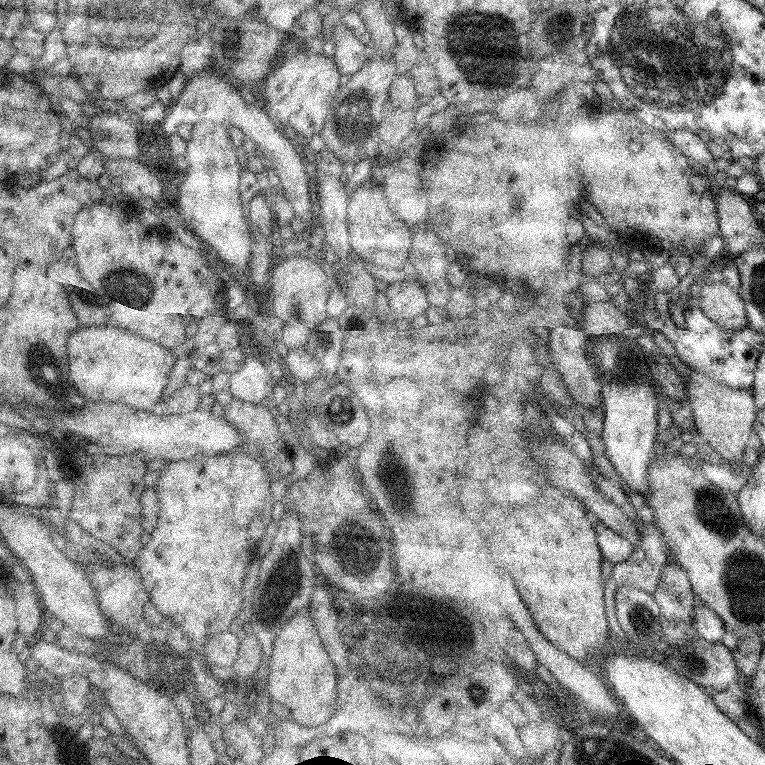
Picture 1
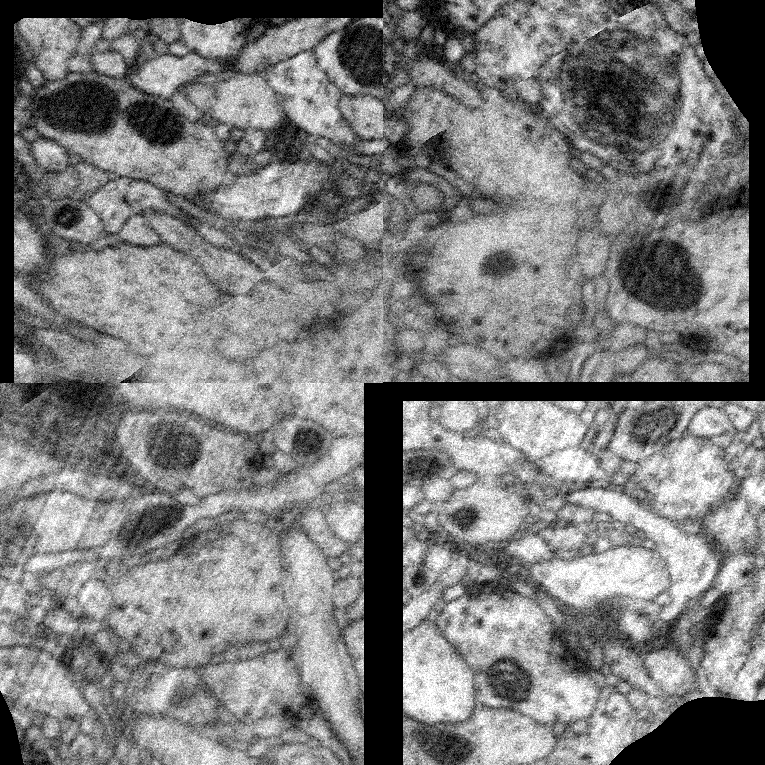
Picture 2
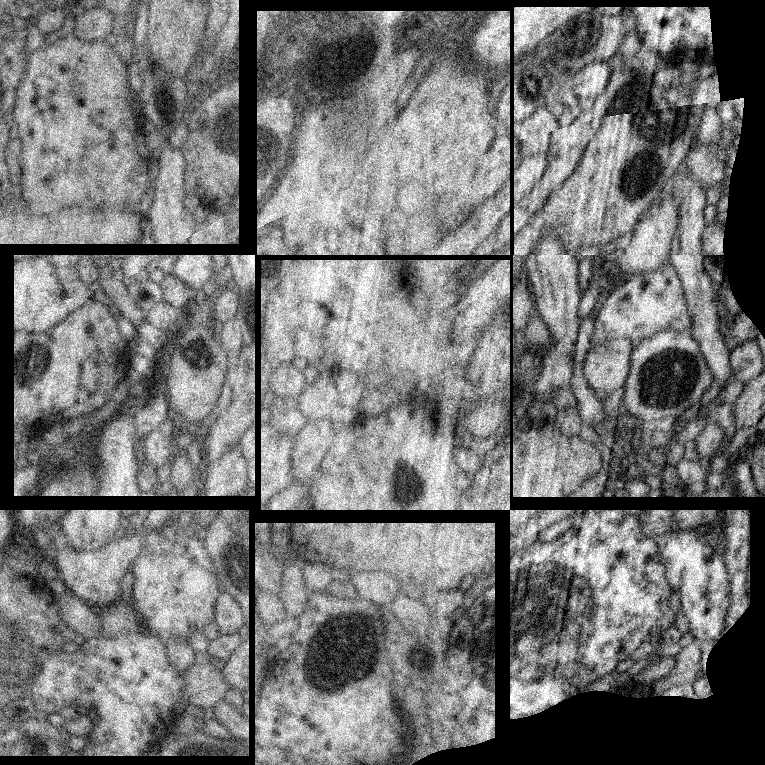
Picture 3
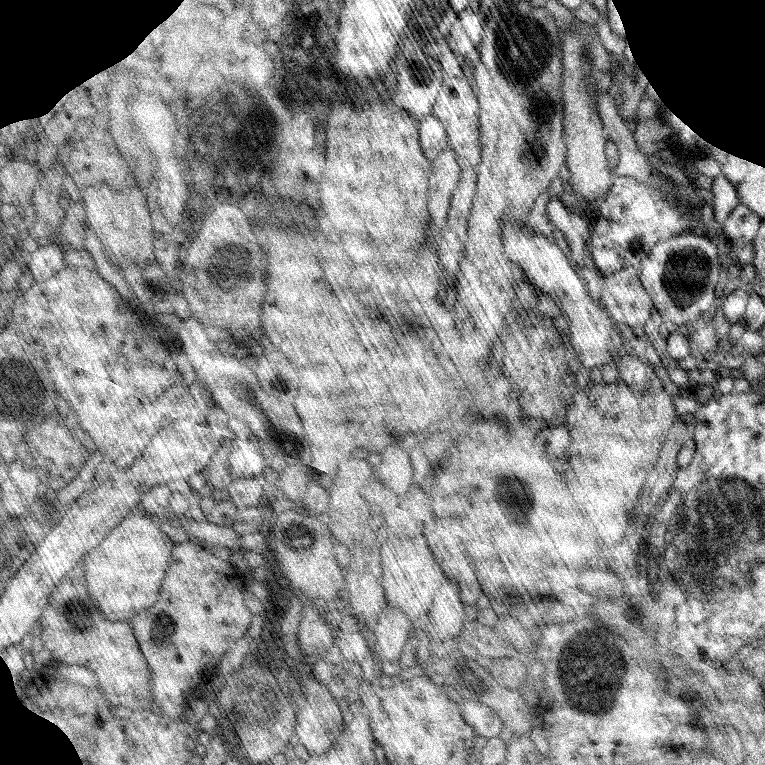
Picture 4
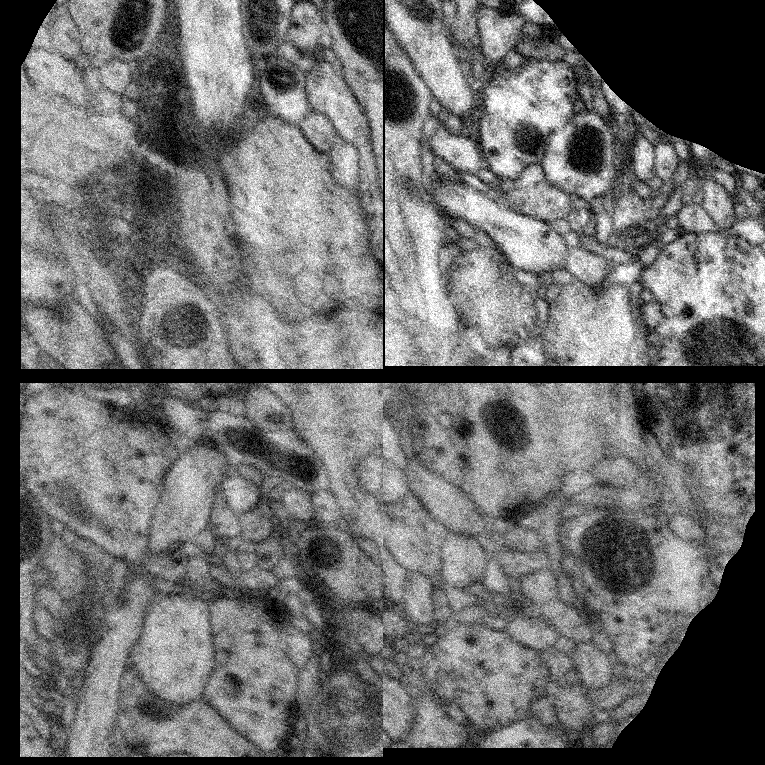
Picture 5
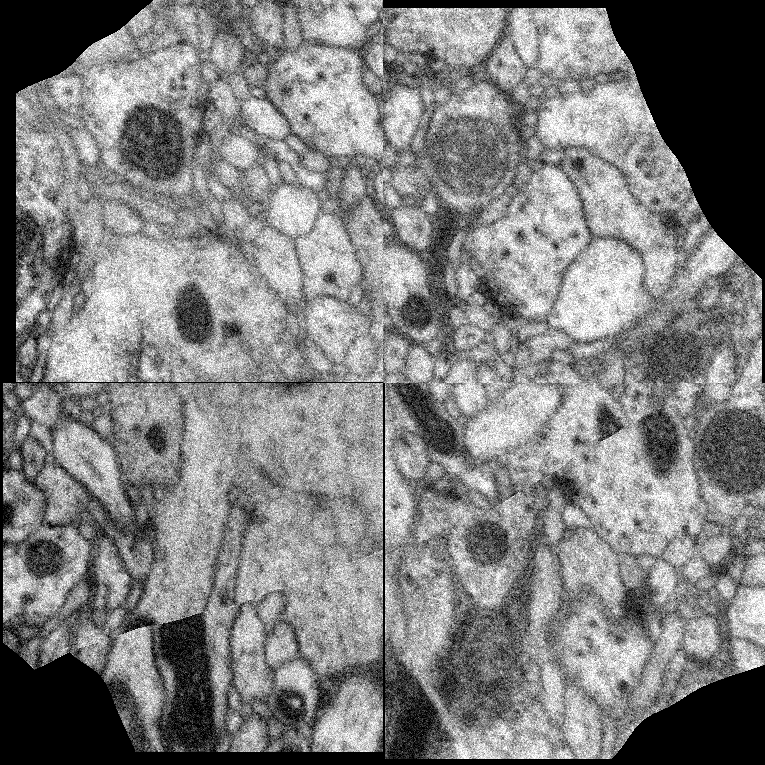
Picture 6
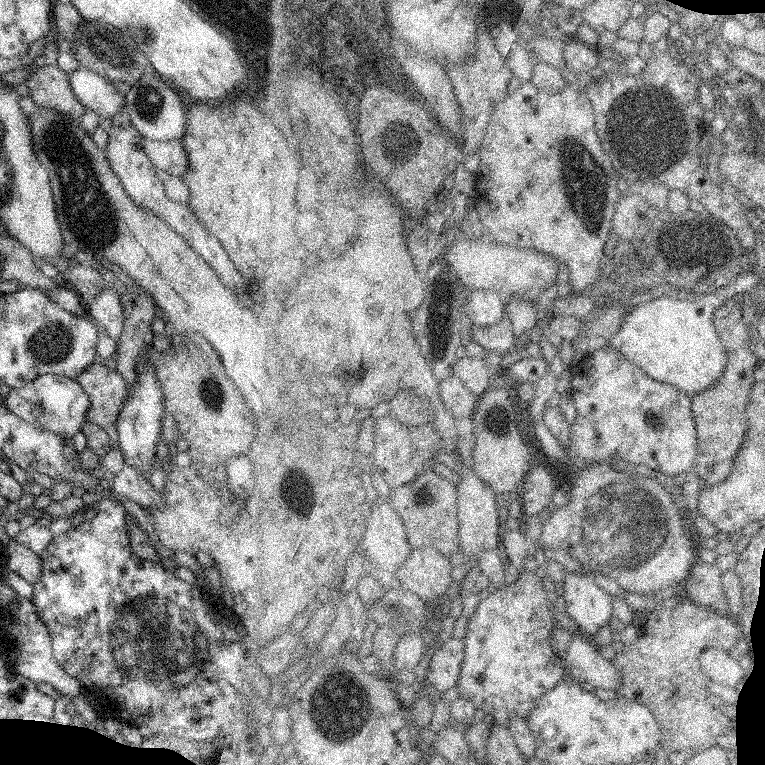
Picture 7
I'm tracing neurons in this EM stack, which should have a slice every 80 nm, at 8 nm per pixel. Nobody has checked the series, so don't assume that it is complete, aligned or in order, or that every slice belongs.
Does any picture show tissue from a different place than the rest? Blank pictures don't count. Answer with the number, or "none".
none

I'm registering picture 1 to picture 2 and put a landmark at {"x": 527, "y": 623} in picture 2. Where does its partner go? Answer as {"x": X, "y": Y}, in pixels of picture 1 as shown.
{"x": 184, "y": 264}

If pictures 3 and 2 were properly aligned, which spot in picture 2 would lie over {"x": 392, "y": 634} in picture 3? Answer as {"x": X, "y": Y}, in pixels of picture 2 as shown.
{"x": 639, "y": 231}

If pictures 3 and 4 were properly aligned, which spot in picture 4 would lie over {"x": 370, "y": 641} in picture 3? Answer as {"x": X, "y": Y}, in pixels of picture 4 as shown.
{"x": 606, "y": 640}

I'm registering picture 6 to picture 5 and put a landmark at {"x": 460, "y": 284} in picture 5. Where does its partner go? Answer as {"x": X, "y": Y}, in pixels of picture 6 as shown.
{"x": 170, "y": 455}

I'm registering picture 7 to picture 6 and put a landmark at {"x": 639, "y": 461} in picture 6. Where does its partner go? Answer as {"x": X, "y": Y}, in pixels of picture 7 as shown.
{"x": 558, "y": 171}

